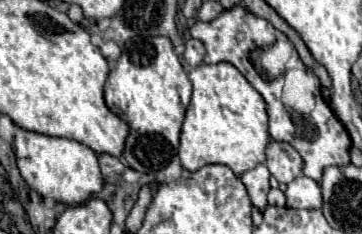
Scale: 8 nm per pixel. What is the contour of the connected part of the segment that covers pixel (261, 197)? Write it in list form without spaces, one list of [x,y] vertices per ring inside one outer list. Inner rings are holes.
[[[257,165],[249,171],[245,171],[241,175],[241,181],[247,187],[251,203],[259,211],[263,211],[263,207],[267,205],[267,191],[269,191],[269,169],[265,165]]]

